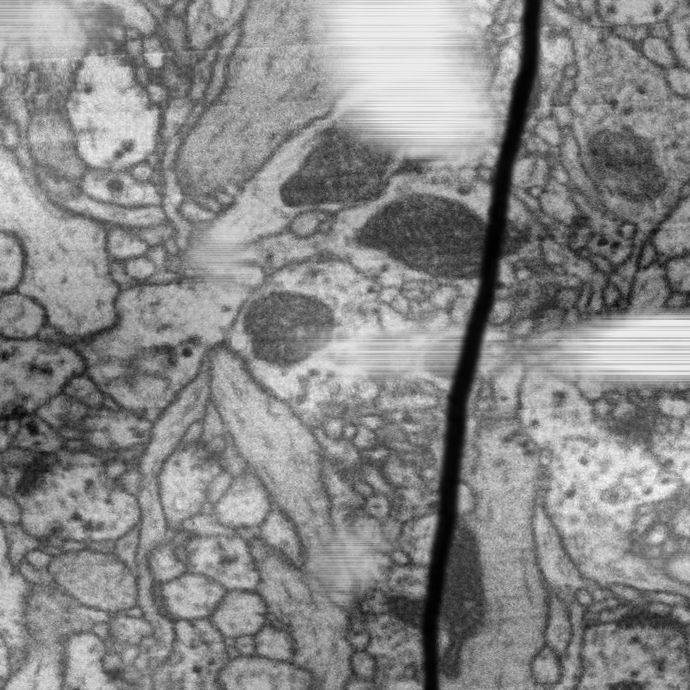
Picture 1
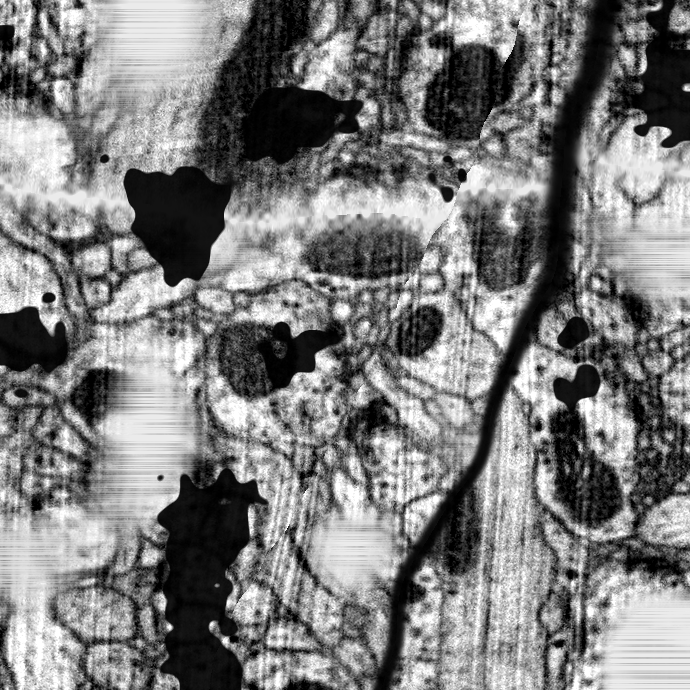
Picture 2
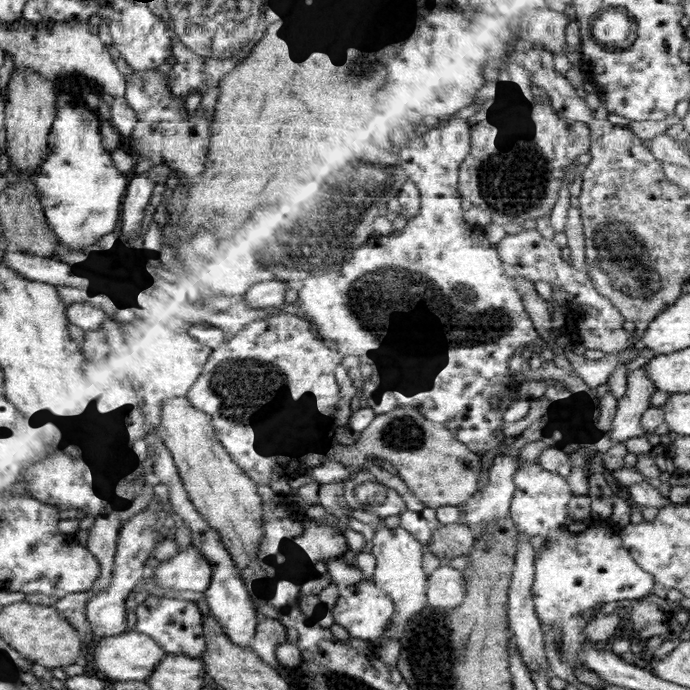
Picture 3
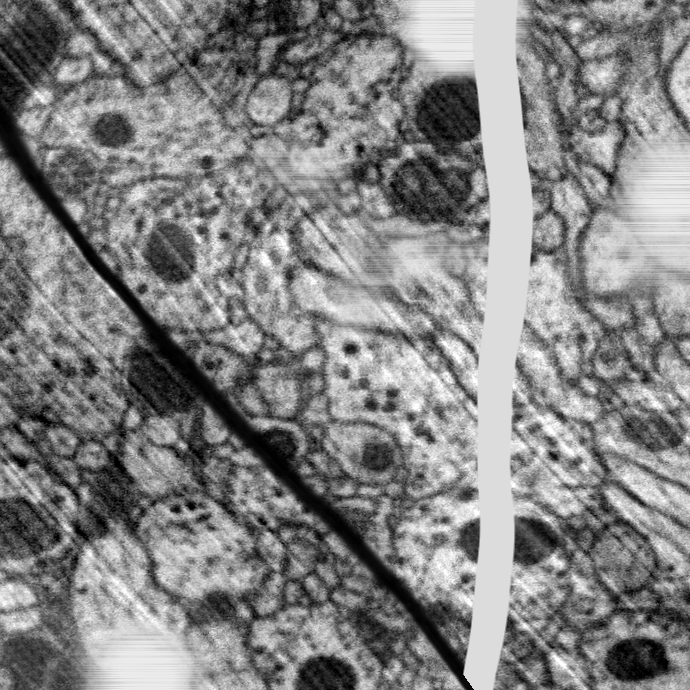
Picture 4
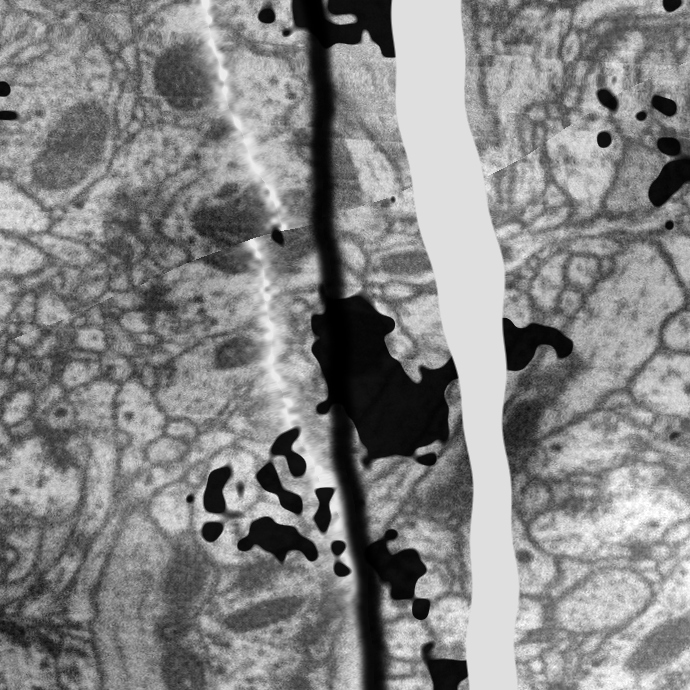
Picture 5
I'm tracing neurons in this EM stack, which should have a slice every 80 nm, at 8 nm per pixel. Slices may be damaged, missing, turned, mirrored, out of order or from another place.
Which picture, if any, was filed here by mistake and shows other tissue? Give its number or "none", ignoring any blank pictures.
4

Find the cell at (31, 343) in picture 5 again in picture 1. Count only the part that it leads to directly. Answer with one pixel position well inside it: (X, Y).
(651, 289)

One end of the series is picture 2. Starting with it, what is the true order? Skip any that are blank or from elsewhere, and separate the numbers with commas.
2, 1, 3, 5

